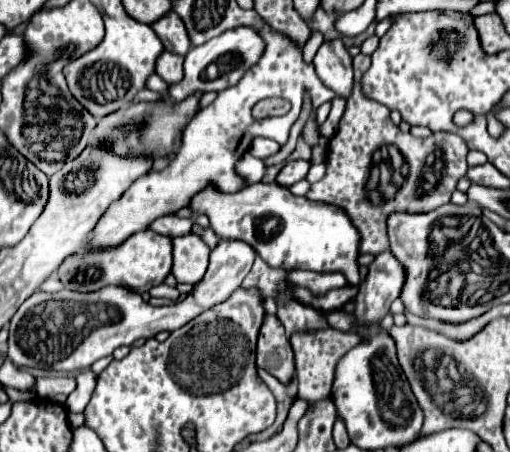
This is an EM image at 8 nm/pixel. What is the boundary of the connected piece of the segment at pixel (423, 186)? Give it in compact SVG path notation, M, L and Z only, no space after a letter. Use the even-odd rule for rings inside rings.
M358 53L352 65L354 85L338 131L334 133L334 137L330 137L328 143L326 175L310 187L306 199L330 203L344 209L352 225L360 233L358 251L378 255L380 251L388 249L386 217L392 211L422 213L450 201L450 195L456 191L456 181L468 171L468 147L462 137L446 131L436 131L426 139L400 131L392 123L390 109L386 105L362 95L360 79L370 67L370 57ZM432 155L436 159L432 167L428 167Z

